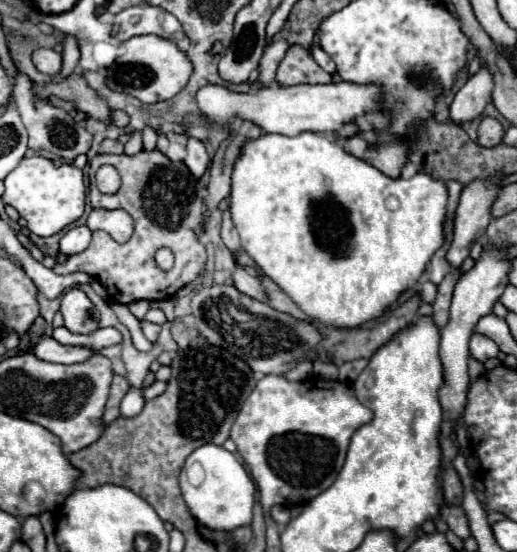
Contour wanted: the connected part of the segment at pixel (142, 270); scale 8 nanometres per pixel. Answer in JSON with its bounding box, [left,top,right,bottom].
[54,150,206,304]

